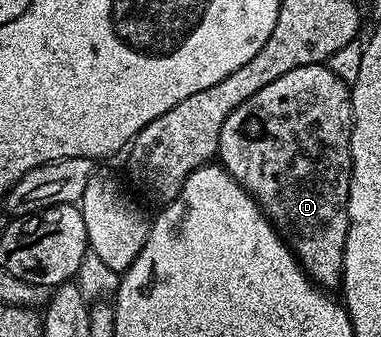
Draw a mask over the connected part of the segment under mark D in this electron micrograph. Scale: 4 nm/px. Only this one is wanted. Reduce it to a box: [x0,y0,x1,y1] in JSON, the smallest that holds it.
[217,64,351,290]

